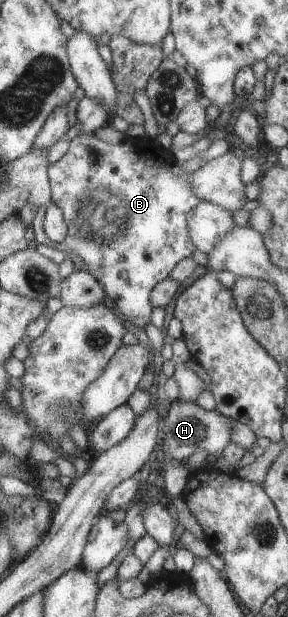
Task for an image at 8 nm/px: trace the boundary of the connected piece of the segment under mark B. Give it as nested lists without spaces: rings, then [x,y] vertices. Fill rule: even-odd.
[[[83,133],[77,134],[69,141],[68,149],[63,153],[62,158],[48,165],[47,167],[48,184],[50,187],[50,203],[53,203],[56,207],[61,209],[64,223],[66,224],[67,235],[65,239],[59,243],[49,240],[43,232],[42,223],[43,215],[45,215],[46,206],[40,205],[36,209],[35,219],[31,222],[32,230],[34,231],[34,240],[37,244],[47,245],[59,251],[63,251],[66,255],[77,255],[83,259],[85,263],[85,269],[89,272],[97,281],[102,285],[102,289],[105,295],[116,303],[117,309],[120,314],[123,315],[133,327],[145,327],[145,324],[150,323],[150,315],[152,312],[151,304],[149,303],[149,292],[157,283],[163,281],[163,279],[169,276],[170,271],[175,267],[178,261],[191,256],[193,250],[196,248],[191,239],[189,239],[189,233],[187,233],[187,213],[200,202],[200,199],[195,197],[193,189],[189,187],[187,179],[189,179],[189,173],[185,173],[181,169],[181,163],[177,161],[171,151],[165,151],[161,149],[161,144],[155,139],[145,137],[144,139],[127,136],[124,140],[117,144],[108,144],[99,140],[94,135],[83,135]]]

